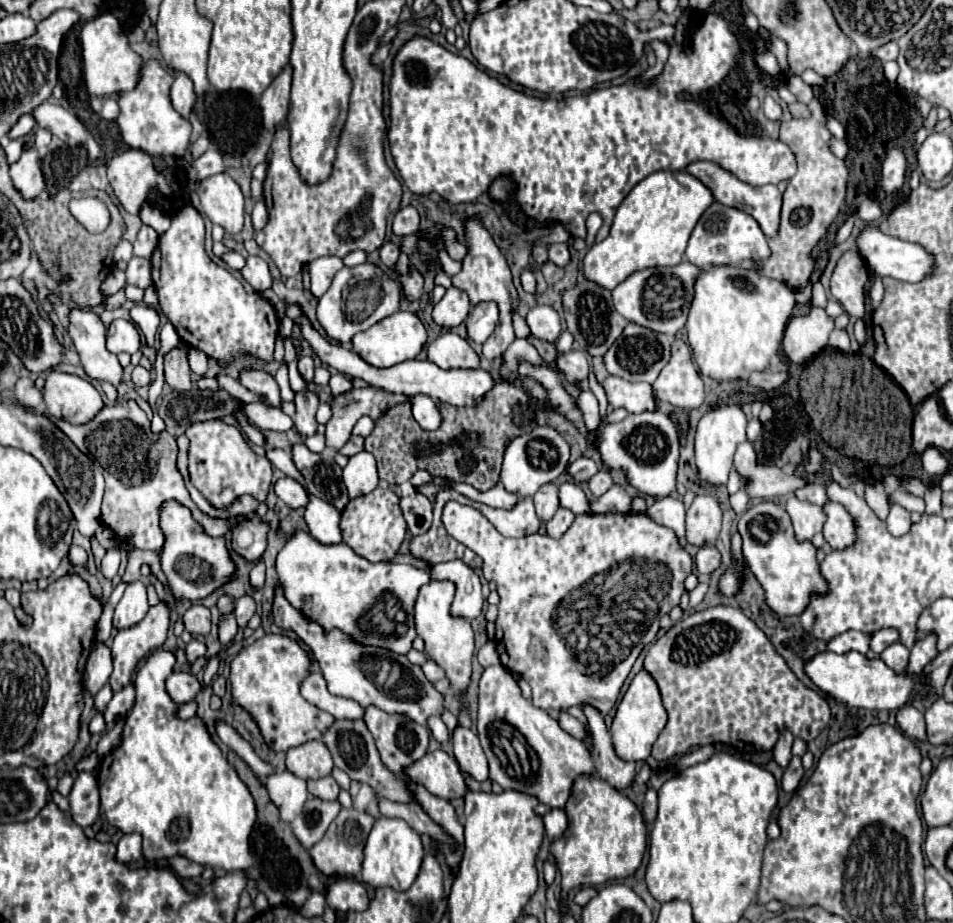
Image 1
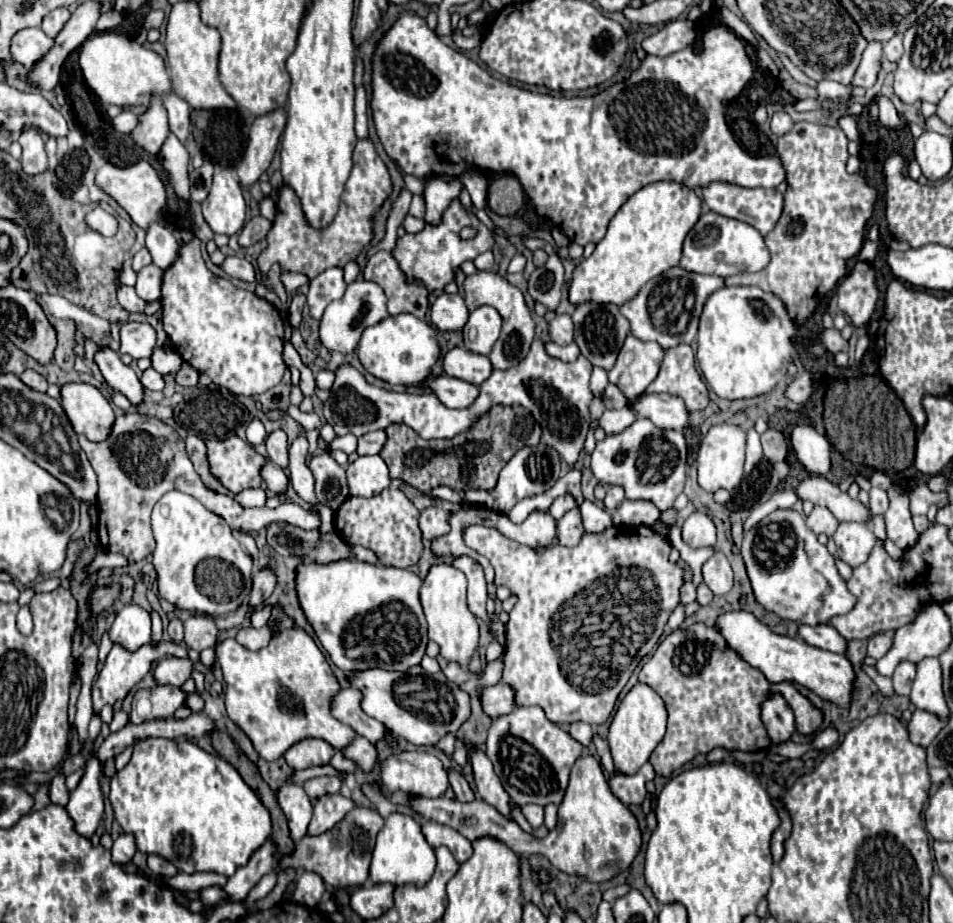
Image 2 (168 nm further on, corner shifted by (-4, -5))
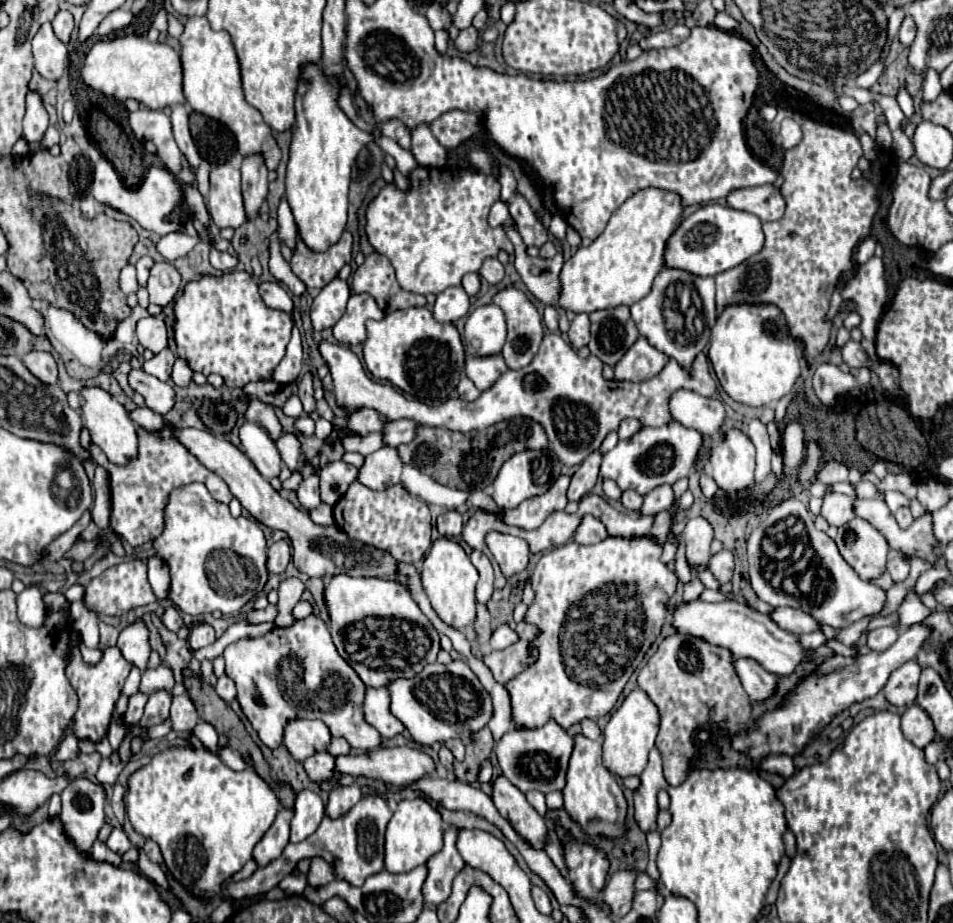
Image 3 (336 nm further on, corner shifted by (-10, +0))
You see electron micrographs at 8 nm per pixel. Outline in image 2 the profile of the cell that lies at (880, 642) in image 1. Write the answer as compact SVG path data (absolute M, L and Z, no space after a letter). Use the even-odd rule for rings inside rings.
M882 633L882 635L874 635L870 641L868 641L868 655L874 657L874 659L882 659L892 647L892 639L890 635Z

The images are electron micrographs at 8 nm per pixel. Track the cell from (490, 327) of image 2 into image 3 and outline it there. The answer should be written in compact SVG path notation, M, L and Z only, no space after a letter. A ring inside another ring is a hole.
M496 304L476 308L464 326L464 346L470 356L496 356L506 342L506 318Z

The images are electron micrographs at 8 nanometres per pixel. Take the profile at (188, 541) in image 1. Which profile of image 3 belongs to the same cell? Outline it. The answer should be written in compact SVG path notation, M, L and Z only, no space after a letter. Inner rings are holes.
M188 484L172 492L172 498L168 500L168 506L166 506L166 528L154 540L154 550L170 568L172 604L176 604L182 612L192 616L210 614L214 610L220 610L222 614L234 614L246 602L256 598L268 580L266 538L258 522L248 520L244 516L234 518L228 506L222 502L216 502L204 484Z

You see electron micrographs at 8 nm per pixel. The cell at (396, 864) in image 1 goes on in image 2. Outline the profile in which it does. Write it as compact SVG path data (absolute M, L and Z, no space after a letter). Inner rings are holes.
M392 813L384 827L378 833L376 847L372 853L372 863L370 863L370 879L372 883L392 883L392 885L414 885L414 887L424 887L432 873L434 873L436 857L434 849L426 843L420 823L416 823L412 817L402 815L402 813Z

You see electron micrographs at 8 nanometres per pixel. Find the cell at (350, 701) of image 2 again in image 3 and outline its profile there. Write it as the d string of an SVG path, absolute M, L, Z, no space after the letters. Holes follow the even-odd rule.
M368 688L364 700L366 722L372 724L384 738L394 738L404 732L404 724L390 712L390 692L388 688Z

